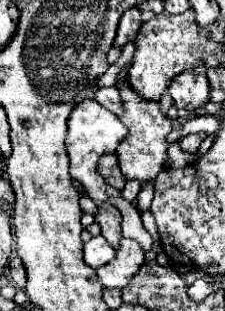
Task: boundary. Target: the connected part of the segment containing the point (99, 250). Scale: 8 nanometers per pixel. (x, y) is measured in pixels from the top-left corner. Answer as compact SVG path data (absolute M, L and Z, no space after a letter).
M102 235L92 237L88 243L84 243L84 261L92 269L98 269L104 263L110 263L110 259L114 257L116 257L116 249L110 247L110 243Z

